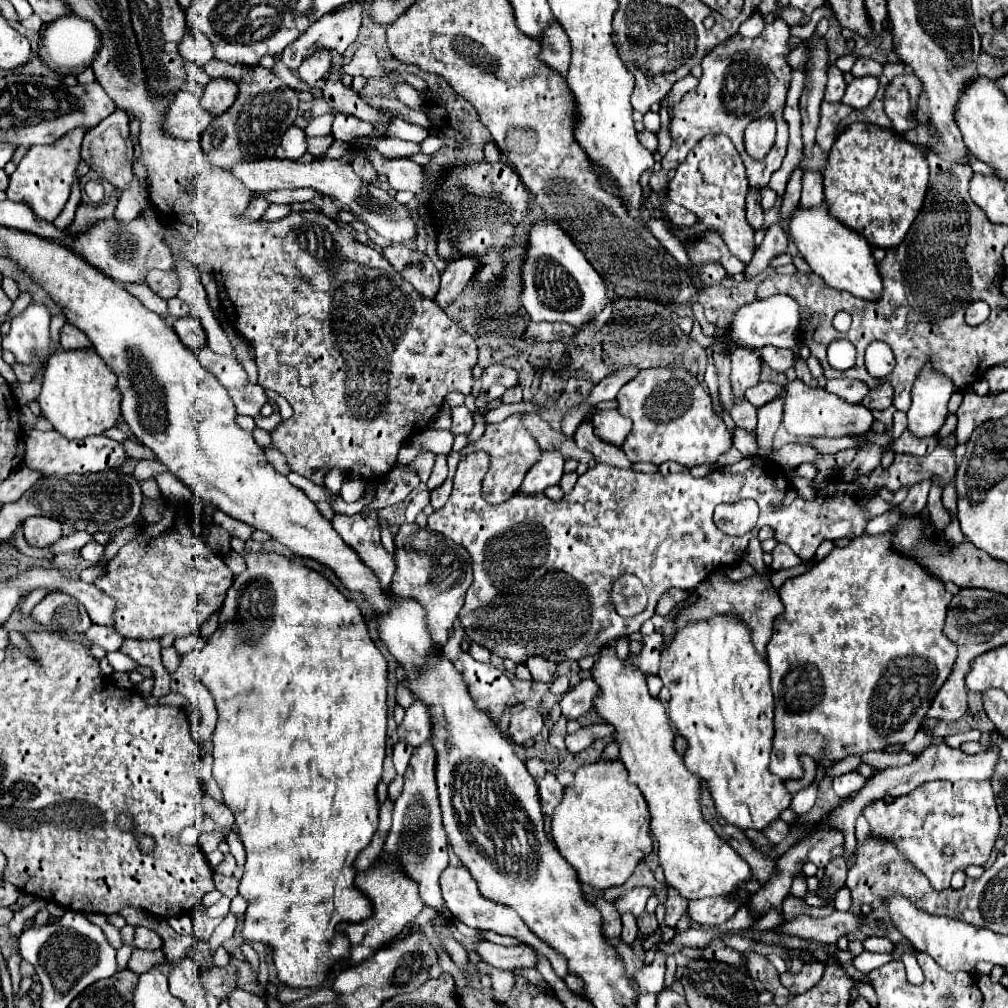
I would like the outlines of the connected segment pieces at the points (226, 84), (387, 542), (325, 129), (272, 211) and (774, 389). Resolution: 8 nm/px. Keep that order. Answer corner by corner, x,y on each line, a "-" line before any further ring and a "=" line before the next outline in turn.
217,78
207,84
201,98
201,106
213,116
221,116
233,104
235,98
237,98
237,84
227,78
=
379,520
379,526
381,526
381,542
383,542
383,546
387,548
387,552
389,554
395,554
395,544
393,544
393,536
391,536
391,532
389,532
389,528
387,528
387,522
385,520
=
333,112
323,114
323,116
317,116
317,118
305,128
305,134
307,134
307,136
327,136
327,134
331,134
333,118
335,118
=
271,204
271,208
263,214
265,220
279,220
291,212
291,204
=
759,382
757,386
749,388
749,392
745,392
745,394
747,394
747,400
759,408
775,398
785,398
787,386
777,384
777,382

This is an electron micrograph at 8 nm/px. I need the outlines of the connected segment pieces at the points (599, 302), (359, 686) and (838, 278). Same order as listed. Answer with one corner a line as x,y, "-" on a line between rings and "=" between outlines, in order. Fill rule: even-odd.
549,220
535,222
529,240
531,246
523,266
525,290
521,300
533,322
567,322
571,326
583,326
613,302
601,276
585,260
583,252
573,244
559,224
=
237,537
231,538
232,549
239,553
245,562
247,570
235,576
231,588
227,590
223,608
221,608
221,624
217,632
211,634
209,644
197,654
193,668
197,676
203,680
207,690
211,692
215,706
217,706
217,728
213,732
213,774
223,790
223,802
233,812
235,824
239,830
239,838
247,852
245,874
239,884
239,894
247,900
247,912
241,924
241,936
247,942
263,942
273,950
273,962
277,968
277,978
287,984
289,988
315,988
321,986
335,964
343,962
345,956
351,952
349,938
335,930
339,924
353,924
363,922
373,914
373,906
369,904
367,896
363,896
355,888
355,868
353,862
357,854
369,846
377,824
379,824
379,800
377,800
377,784
383,772
383,758
385,758
385,742
387,742
387,660
377,650
375,642
369,636
367,622
361,616
357,602
347,600
327,578
319,572
309,570
281,554
275,552
244,553
245,542
-
241,600
251,600
249,606
259,606
259,628
253,630
255,620
231,620
237,616
249,616
241,610
=
825,202
809,210
799,206
789,220
789,234
793,236
803,260
807,260
811,270
817,276
821,276
825,284
829,284
831,288
849,292
861,300
869,300
869,302
881,296
883,278
877,270
877,262
871,252
873,248
861,234
845,228
837,220
831,220
829,208

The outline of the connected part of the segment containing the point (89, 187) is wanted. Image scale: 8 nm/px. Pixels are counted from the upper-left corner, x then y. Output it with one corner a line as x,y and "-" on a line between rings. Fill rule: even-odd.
89,181
85,185
85,192
95,204
100,203
104,198
104,188
99,181

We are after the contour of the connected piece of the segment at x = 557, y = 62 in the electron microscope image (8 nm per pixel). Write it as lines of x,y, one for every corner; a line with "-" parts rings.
559,22
551,24
543,38
541,38
541,60
549,64
549,68
565,74
569,68
571,60
571,48
569,48
569,38
565,36
565,30
561,28

